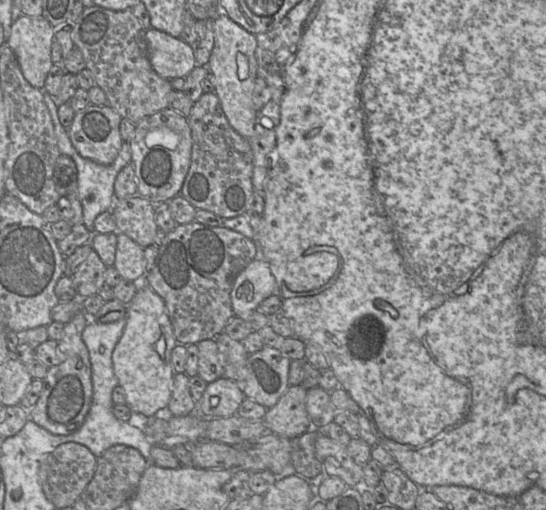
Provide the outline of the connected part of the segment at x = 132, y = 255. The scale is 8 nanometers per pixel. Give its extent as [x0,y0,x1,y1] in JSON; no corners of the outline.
[114,234,146,282]

